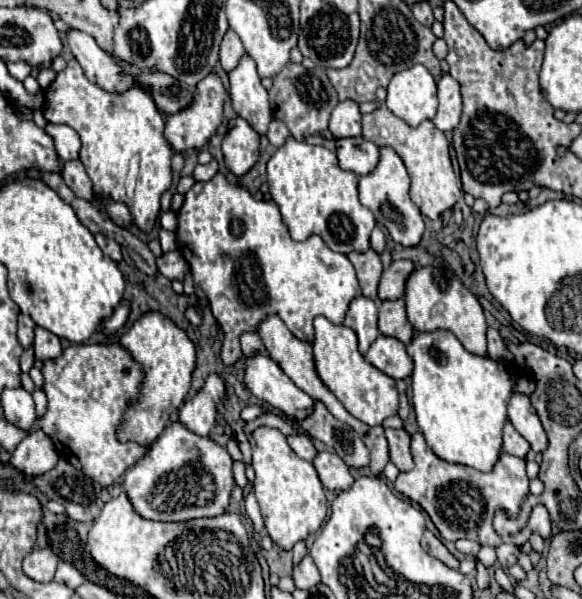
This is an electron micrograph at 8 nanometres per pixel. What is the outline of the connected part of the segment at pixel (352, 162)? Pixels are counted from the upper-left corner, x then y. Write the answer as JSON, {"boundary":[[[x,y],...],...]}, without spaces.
{"boundary":[[[362,136],[338,138],[336,140],[336,156],[338,156],[342,170],[350,170],[350,172],[362,176],[376,168],[378,146],[364,140]]]}

